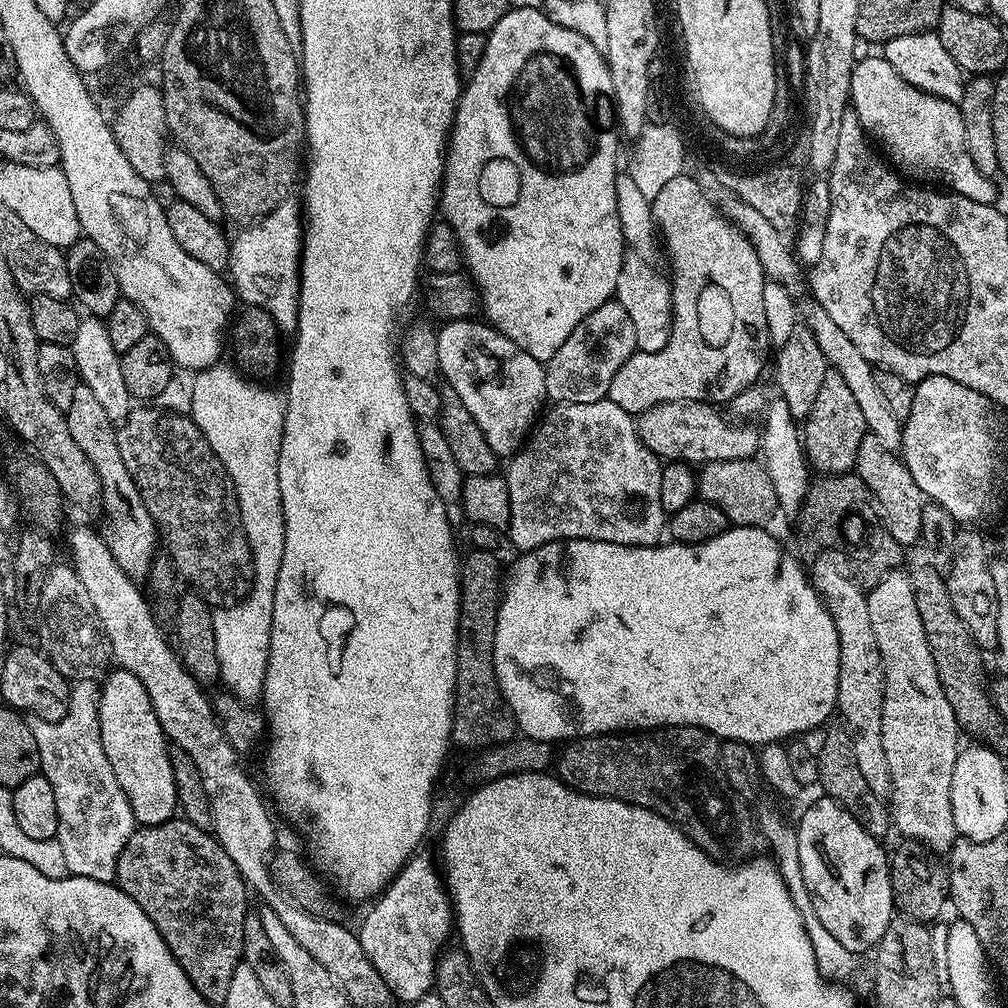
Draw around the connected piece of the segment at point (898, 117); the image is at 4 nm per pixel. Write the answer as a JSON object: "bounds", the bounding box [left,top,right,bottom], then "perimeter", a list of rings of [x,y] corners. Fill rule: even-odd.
{"bounds":[850,54,997,205],"perimeter":[[[868,54],[864,59],[857,59],[856,66],[852,69],[850,108],[869,137],[873,141],[881,140],[884,143],[883,151],[901,173],[909,177],[925,176],[928,180],[941,180],[944,183],[941,185],[974,202],[991,205],[997,203],[993,177],[983,176],[978,170],[977,161],[970,158],[970,150],[966,150],[966,126],[959,104],[951,104],[949,100],[918,90],[910,82],[906,82],[906,78],[902,78],[902,74],[898,74],[898,70],[894,70],[894,66],[890,66],[883,55]]]}

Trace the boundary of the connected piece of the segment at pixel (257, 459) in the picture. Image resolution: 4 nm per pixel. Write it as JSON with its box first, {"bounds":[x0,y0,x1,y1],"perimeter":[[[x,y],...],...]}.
{"bounds":[190,362,286,706],"perimeter":[[[217,362],[195,377],[190,415],[234,482],[244,537],[250,542],[252,551],[253,582],[248,596],[232,608],[216,608],[212,613],[220,680],[231,695],[252,706],[264,694],[274,590],[286,550],[286,522],[278,480],[278,454],[284,433],[286,400],[274,389],[253,382],[239,367],[224,363]]]}

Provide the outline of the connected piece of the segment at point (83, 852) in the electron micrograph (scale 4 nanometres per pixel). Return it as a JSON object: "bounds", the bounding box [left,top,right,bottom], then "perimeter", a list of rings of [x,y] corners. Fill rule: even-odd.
{"bounds":[28,686,138,882],"perimeter":[[[92,686],[85,688],[88,689],[84,692],[84,724],[51,724],[33,716],[28,720],[28,725],[34,734],[34,742],[38,742],[40,772],[48,779],[50,786],[54,786],[54,803],[58,806],[60,819],[55,839],[59,840],[65,851],[69,873],[98,882],[112,882],[116,878],[118,858],[138,825],[122,786],[118,786],[118,778],[114,778],[114,766],[110,766],[110,758],[106,758],[106,750],[102,748],[97,689],[92,689]]]}

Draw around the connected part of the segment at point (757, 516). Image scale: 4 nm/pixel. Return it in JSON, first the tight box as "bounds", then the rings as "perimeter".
{"bounds":[698,459,777,528],"perimeter":[[[759,459],[711,460],[698,472],[699,499],[716,504],[726,514],[729,525],[741,528],[755,528],[767,525],[772,511],[777,511],[774,486]]]}

